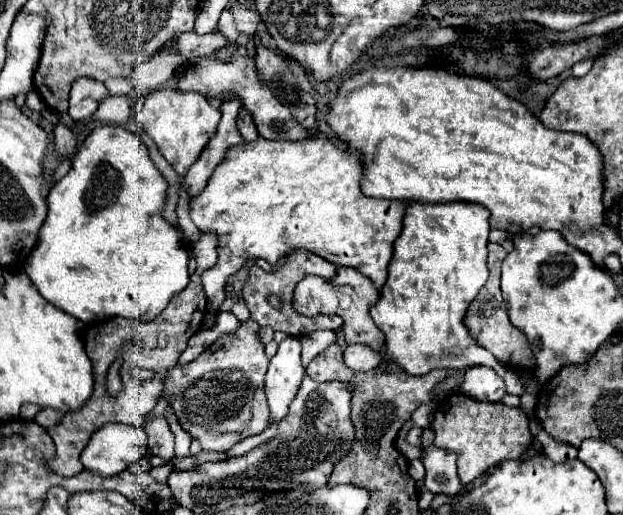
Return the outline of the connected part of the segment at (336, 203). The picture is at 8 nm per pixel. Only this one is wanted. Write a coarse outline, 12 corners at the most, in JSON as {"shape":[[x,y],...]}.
{"shape":[[321,131],[235,145],[191,201],[209,309],[295,249],[387,281],[407,203]]}

